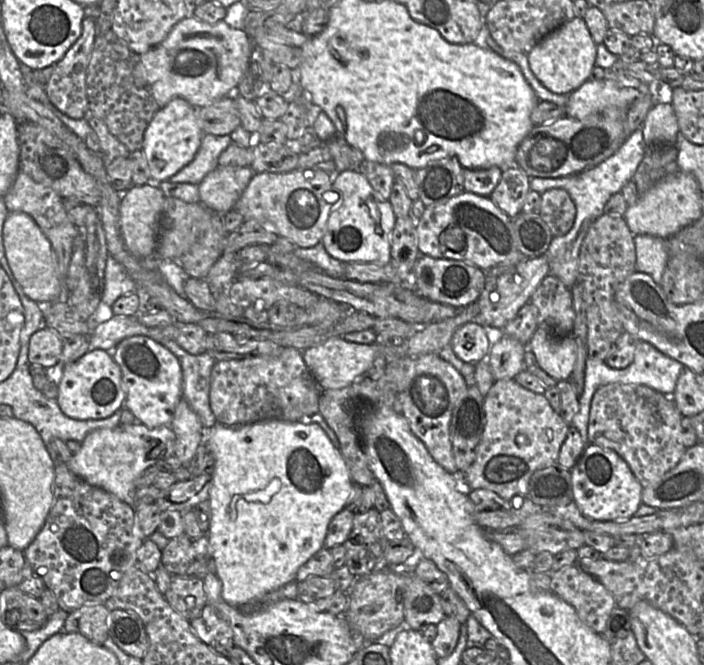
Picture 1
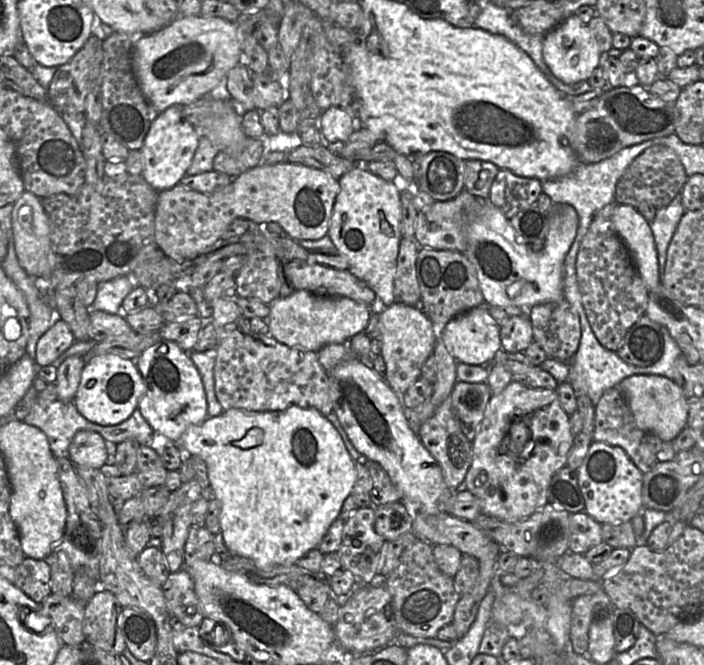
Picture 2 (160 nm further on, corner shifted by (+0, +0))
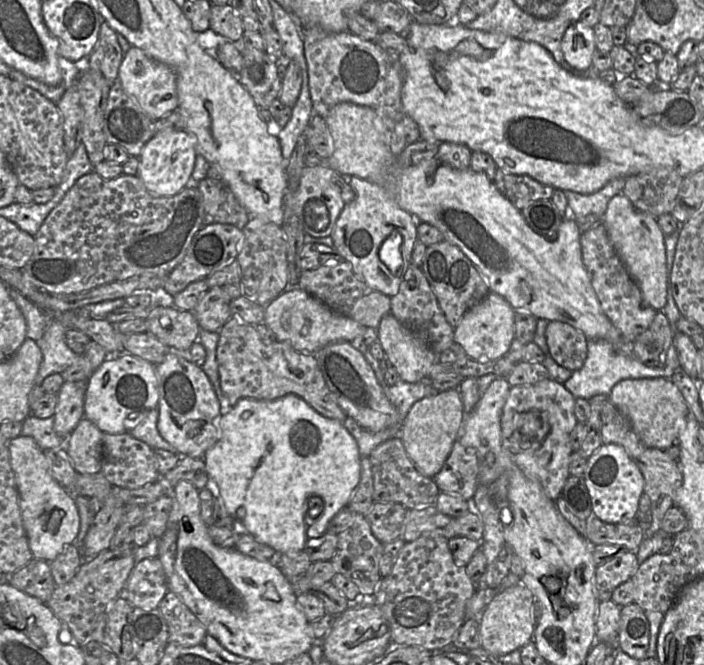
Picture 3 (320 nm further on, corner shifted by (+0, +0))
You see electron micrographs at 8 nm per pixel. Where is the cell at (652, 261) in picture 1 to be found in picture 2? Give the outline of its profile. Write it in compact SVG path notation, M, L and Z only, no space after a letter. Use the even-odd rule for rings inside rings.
M679 193L668 206L657 208L655 218L650 222L661 280L665 271L668 247L685 212L682 196Z

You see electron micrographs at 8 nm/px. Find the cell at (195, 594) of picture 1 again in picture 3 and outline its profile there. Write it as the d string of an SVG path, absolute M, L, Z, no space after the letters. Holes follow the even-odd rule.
M168 590L158 609L168 625L169 642L185 647L203 644L206 628L176 593Z

